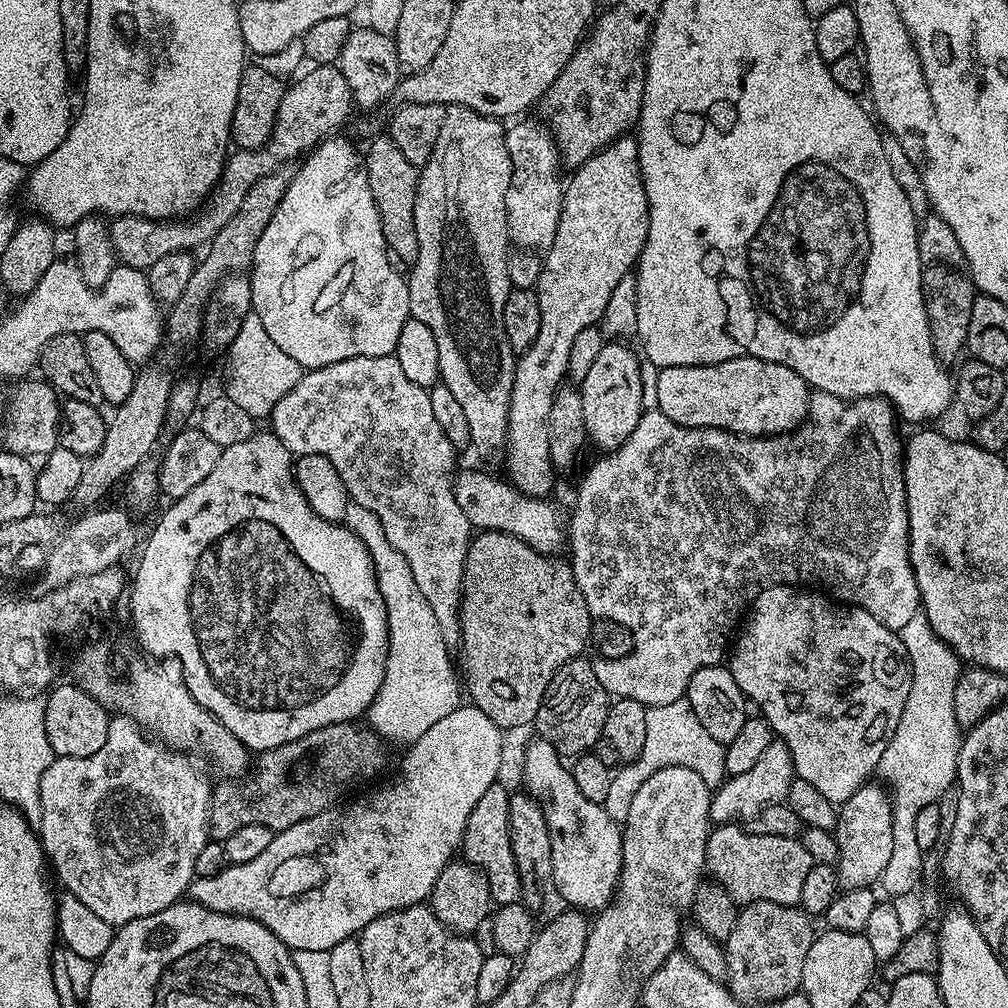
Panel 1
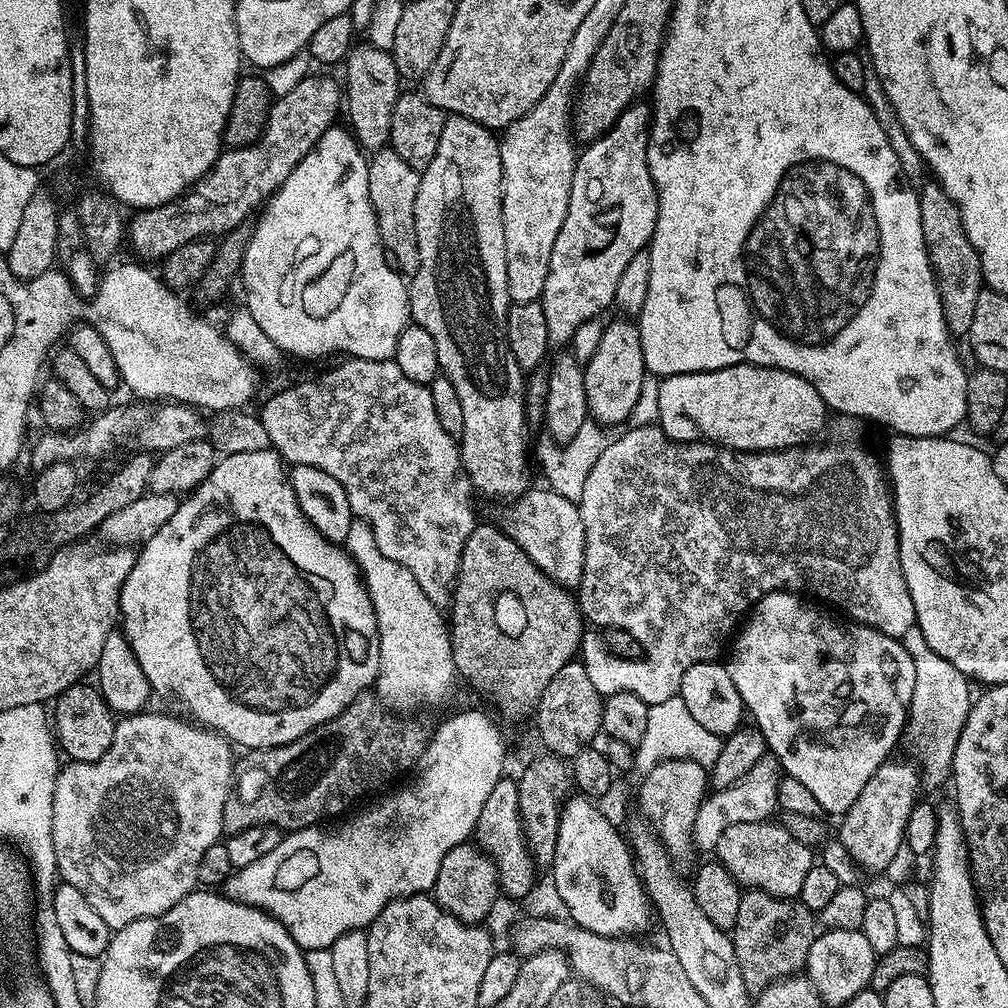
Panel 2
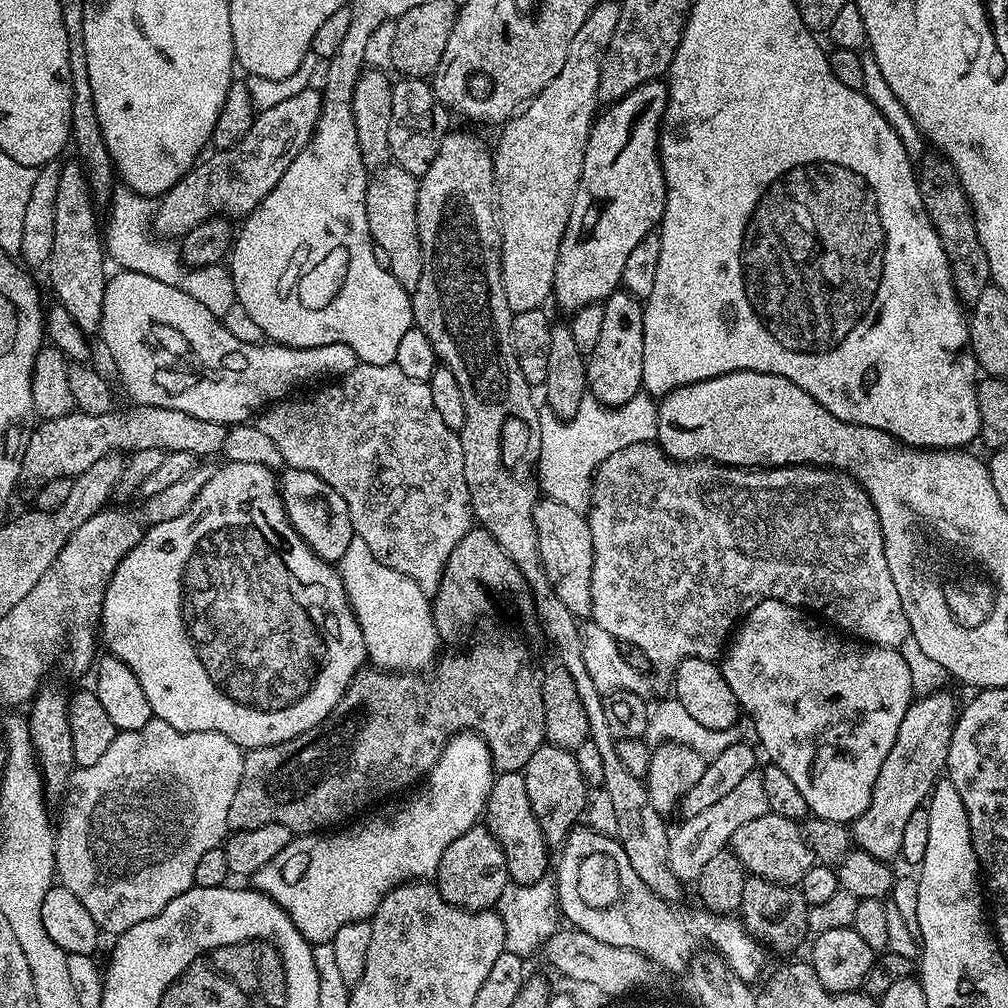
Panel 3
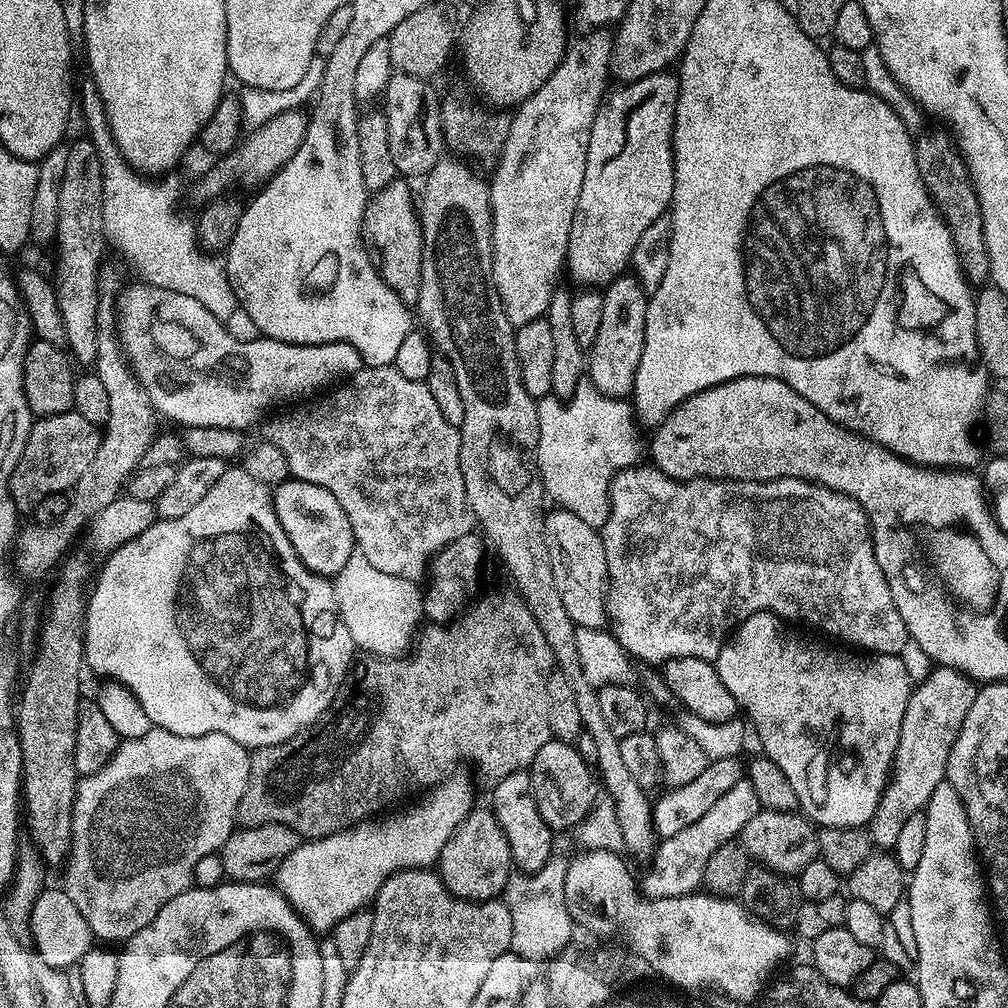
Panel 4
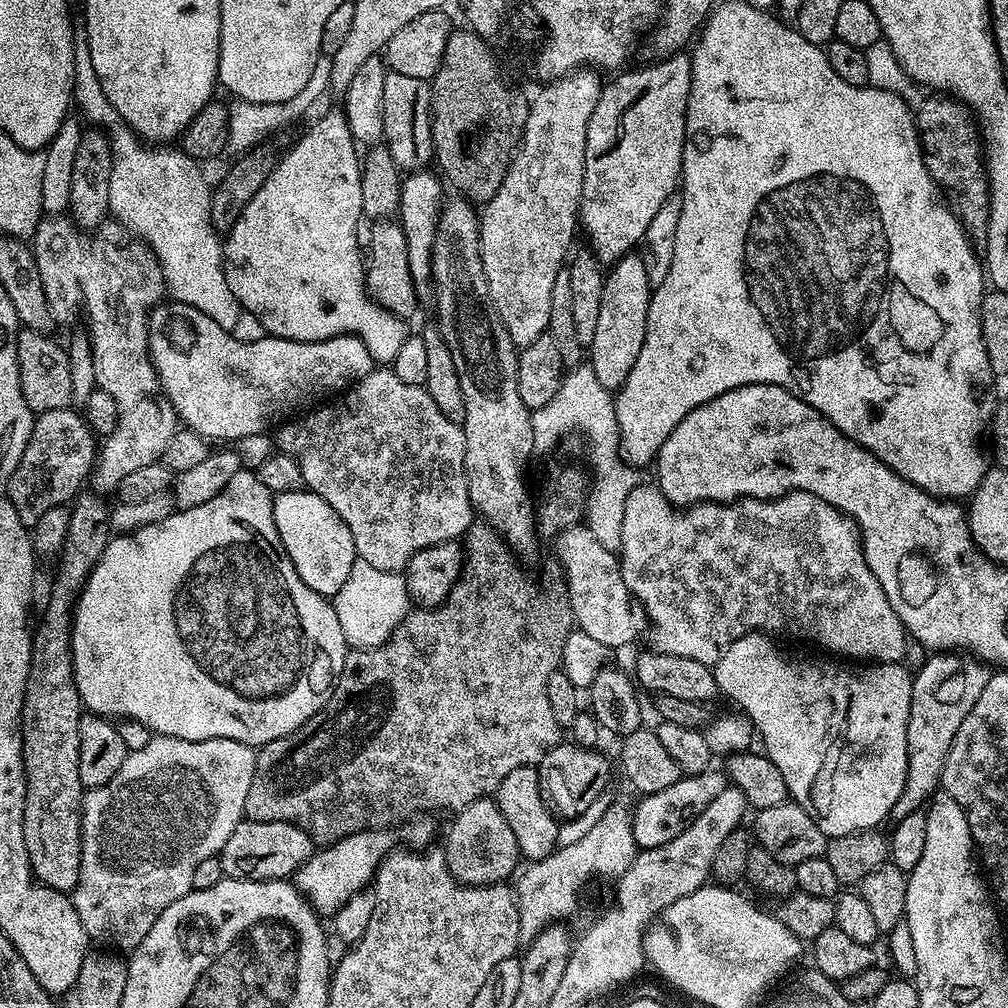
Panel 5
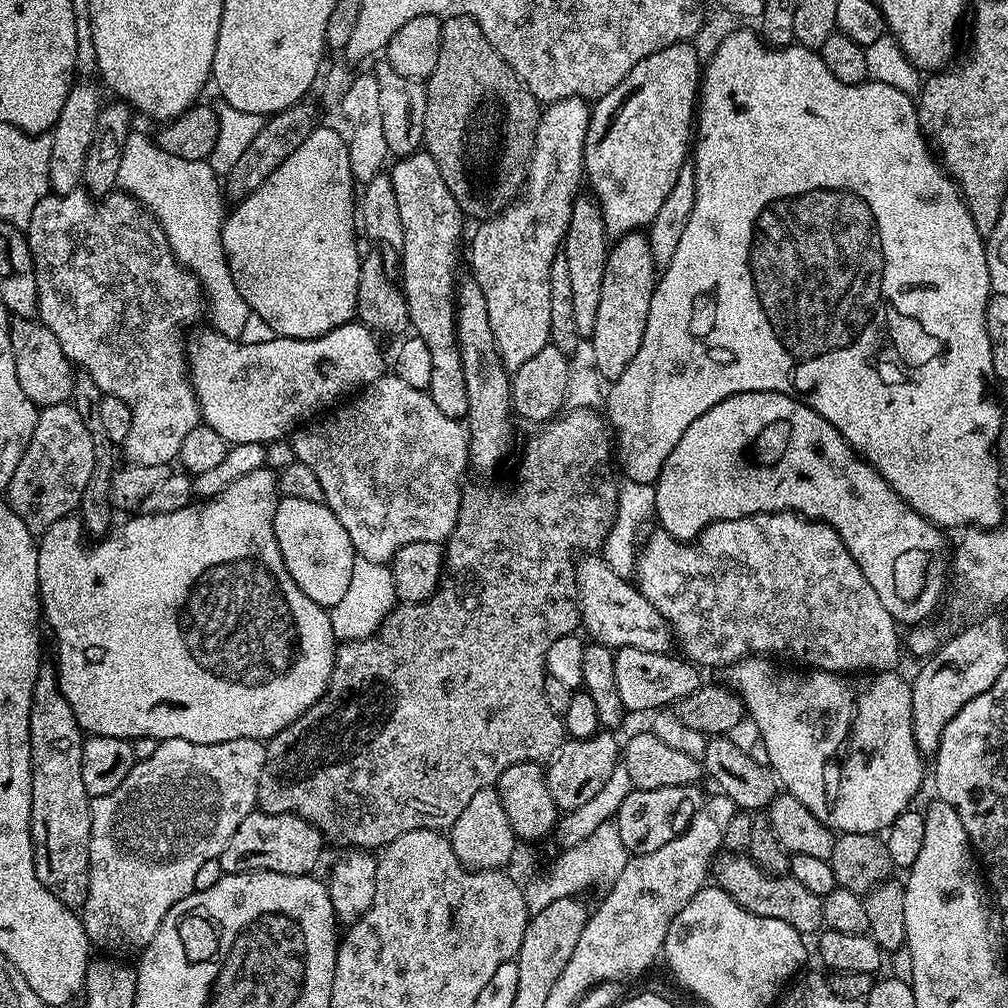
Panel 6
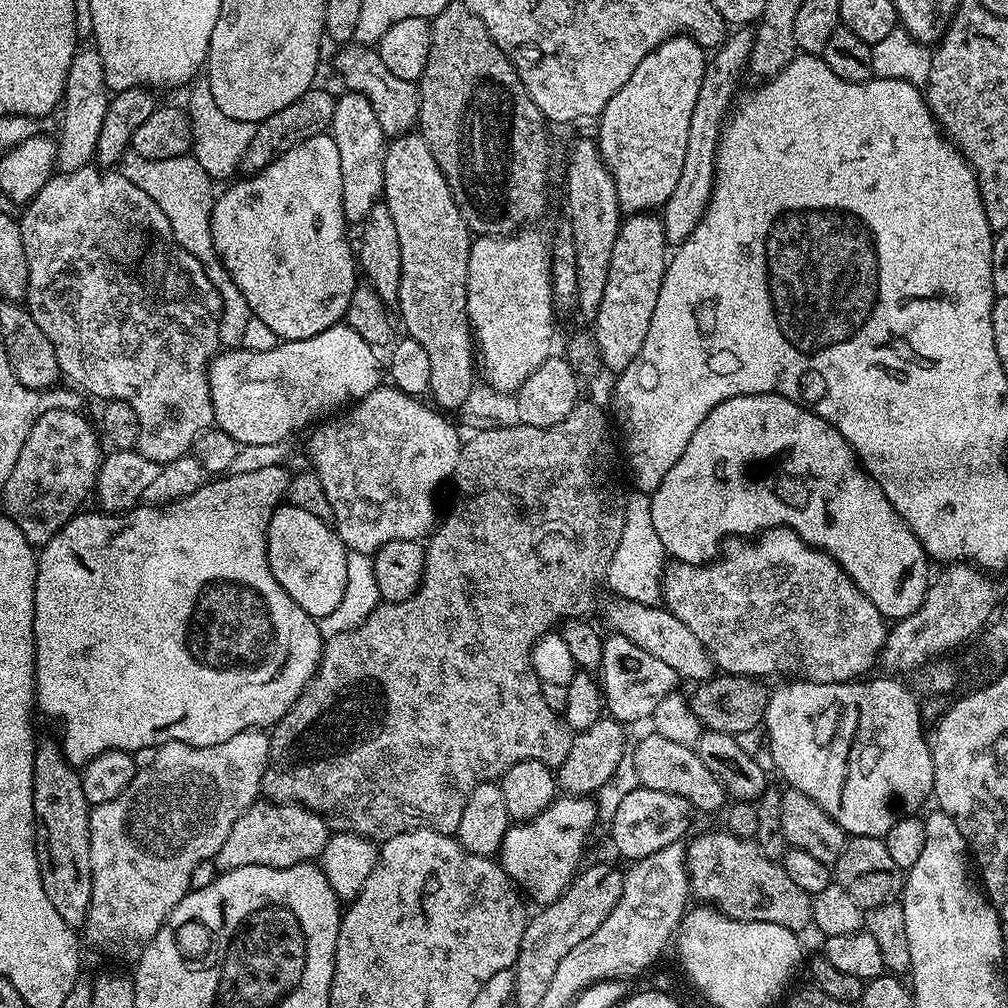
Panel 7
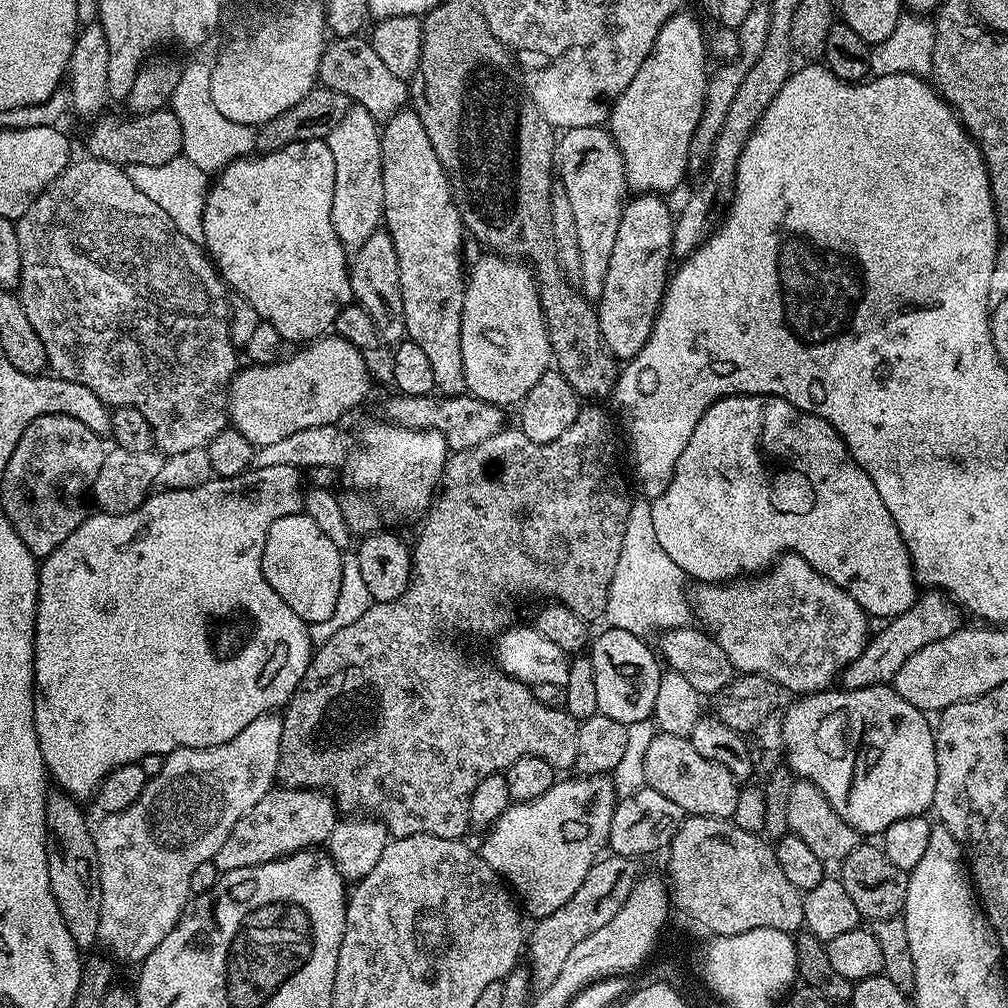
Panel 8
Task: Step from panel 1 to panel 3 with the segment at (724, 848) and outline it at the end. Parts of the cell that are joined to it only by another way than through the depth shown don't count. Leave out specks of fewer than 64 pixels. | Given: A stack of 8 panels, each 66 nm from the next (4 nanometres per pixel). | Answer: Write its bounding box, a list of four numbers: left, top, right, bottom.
[730,811,814,886]

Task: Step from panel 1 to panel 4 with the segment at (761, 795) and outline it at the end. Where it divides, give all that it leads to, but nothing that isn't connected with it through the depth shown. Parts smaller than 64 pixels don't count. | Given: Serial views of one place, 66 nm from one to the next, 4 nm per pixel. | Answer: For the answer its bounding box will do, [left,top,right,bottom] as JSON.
[638,778,761,897]

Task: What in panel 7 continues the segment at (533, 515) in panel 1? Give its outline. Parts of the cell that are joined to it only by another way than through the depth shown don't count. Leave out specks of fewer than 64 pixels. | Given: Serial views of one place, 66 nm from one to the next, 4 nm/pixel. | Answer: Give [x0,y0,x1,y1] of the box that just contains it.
[604,598,714,682]

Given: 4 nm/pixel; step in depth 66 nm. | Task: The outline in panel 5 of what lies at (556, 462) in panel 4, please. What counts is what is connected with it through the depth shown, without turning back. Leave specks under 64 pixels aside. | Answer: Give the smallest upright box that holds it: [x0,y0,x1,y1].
[531,366,637,553]

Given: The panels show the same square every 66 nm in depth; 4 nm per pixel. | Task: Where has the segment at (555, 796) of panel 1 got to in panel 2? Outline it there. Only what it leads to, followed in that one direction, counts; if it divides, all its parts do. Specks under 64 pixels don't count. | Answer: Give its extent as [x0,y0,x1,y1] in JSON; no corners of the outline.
[550,794,653,938]

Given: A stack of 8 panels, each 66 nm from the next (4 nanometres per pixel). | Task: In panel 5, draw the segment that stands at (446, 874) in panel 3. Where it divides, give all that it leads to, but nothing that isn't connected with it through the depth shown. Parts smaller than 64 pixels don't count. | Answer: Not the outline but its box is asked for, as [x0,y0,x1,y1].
[442,796,522,884]

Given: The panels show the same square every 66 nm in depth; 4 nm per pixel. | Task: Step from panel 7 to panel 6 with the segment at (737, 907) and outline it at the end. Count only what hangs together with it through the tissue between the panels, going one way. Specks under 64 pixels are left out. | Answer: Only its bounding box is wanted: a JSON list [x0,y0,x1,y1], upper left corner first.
[710,854,824,934]

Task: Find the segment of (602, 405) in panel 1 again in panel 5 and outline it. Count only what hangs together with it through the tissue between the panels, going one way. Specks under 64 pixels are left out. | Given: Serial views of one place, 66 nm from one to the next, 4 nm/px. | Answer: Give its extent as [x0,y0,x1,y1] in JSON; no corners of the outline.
[590,254,654,390]

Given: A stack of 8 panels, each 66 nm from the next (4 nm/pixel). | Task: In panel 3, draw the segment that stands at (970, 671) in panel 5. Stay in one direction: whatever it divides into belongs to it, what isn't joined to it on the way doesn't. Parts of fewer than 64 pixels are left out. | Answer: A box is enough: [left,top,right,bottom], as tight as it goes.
[852,690,958,862]

